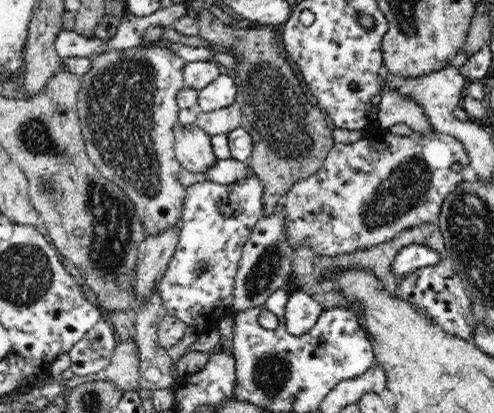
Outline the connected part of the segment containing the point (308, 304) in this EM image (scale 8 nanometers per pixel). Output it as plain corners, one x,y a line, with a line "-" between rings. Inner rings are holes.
300,290
291,292
285,312
287,332
292,336
303,336
315,326
322,312
320,298

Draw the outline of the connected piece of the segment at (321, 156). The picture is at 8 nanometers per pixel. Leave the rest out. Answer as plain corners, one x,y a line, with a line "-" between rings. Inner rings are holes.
204,9
196,14
199,26
199,36
212,42
217,49
233,52
237,58
238,80
235,83
238,87
238,102
242,102
242,118
240,126
252,136
254,144
251,162
248,164
254,174
258,175
260,183
264,185
262,190
262,203
264,203
264,214
267,217
273,213
276,206
282,203
285,194
299,180
312,176
319,168
322,168
328,151
334,146
335,140
332,136
333,126
326,112
318,108
314,100
310,100
310,92
302,88
302,80
298,80
298,68
292,63
290,58
284,58
276,40
276,32
268,25
226,25
222,23
210,11

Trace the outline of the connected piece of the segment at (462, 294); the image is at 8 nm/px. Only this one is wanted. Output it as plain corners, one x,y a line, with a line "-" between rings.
442,263
416,269
416,272
410,272
398,281
396,292
403,300
416,306
428,319
439,324
447,334
458,336
467,342
470,338
474,340
476,318
472,313
472,301
455,270
446,268

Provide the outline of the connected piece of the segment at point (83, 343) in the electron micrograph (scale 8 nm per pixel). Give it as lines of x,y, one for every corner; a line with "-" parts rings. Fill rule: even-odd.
100,319
95,326
67,353
76,376
90,376
104,370
119,345
116,331

